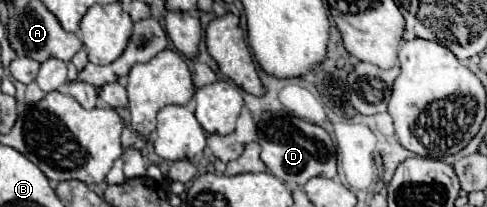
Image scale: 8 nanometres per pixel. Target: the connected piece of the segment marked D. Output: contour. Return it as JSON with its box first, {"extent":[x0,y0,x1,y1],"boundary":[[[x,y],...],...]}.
{"extent":[257,112,337,184],"boundary":[[[265,112],[257,124],[257,142],[261,146],[261,160],[269,168],[269,172],[283,182],[297,182],[305,184],[313,176],[335,178],[337,176],[337,160],[335,160],[335,146],[329,134],[317,126],[303,122],[285,112]]]}

